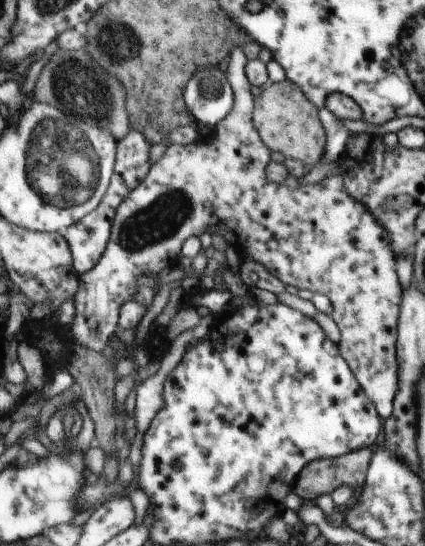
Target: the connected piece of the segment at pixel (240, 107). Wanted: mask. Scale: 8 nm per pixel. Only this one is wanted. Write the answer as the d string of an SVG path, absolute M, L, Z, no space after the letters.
M237 46L231 50L231 60L227 71L227 80L233 89L234 105L228 112L228 115L214 128L214 133L205 139L200 139L198 142L191 144L171 144L166 148L162 159L158 163L150 166L149 172L142 183L135 187L117 207L115 218L113 219L113 226L107 243L106 249L98 263L85 274L79 276L79 286L74 295L76 303L76 314L72 323L73 337L76 344L96 350L99 352L103 350L111 336L119 328L119 311L125 301L132 300L136 293L137 281L142 274L156 274L160 273L167 265L180 265L178 259L180 258L180 249L182 244L188 237L200 236L201 233L208 232L218 233L226 239L228 244L233 245L238 251L243 261L254 260L260 262L272 275L275 275L284 285L294 285L298 289L308 289L314 293L323 293L327 295L333 305L333 312L331 313L332 325L340 330L341 338L338 343L340 353L344 361L350 366L354 372L356 381L360 387L365 391L369 400L374 404L376 411L380 417L384 419L389 418L393 412L393 399L398 391L398 360L397 360L397 325L398 314L400 313L400 304L403 294L401 283L399 282L396 269L396 256L389 246L389 237L379 221L367 210L367 207L358 200L355 200L344 187L343 179L338 174L328 175L322 181L315 184L303 184L299 189L289 189L284 184L275 184L266 179L265 169L270 163L270 150L264 145L262 138L256 131L253 124L253 111L254 100L250 94L251 83L245 74L245 65L248 59L245 56L244 50Z

